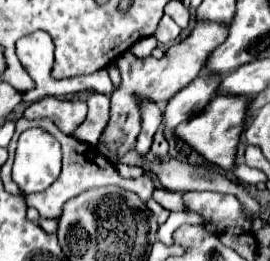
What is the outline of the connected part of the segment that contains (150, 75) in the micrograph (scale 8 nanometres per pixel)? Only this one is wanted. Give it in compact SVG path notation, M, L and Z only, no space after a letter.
M197 22L191 36L173 44L161 58L153 58L153 56L137 58L131 50L127 50L119 62L121 84L111 94L109 122L101 134L103 152L107 156L117 156L117 158L127 154L135 146L135 140L141 130L141 116L137 110L137 98L143 98L143 100L149 100L155 104L169 100L173 94L177 94L181 88L185 88L191 80L195 80L199 76L211 50L215 50L221 42L225 42L225 38L227 38L227 28L223 24Z

